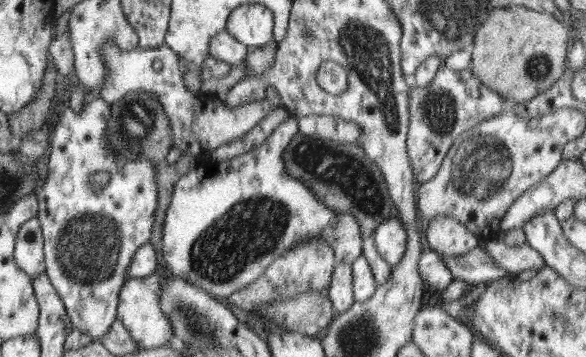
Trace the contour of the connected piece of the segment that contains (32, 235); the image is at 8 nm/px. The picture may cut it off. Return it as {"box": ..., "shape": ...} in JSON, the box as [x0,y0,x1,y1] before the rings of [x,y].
{"box":[16,217,46,279],"shape":[[[35,217],[21,227],[16,241],[16,263],[30,278],[36,279],[46,271],[44,231]]]}

